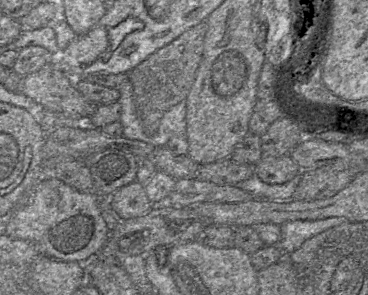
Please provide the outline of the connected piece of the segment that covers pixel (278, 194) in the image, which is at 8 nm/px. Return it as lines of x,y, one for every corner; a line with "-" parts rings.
303,171
296,175
292,180
284,184
267,184
256,174
249,179
237,183
236,187
250,193
254,199
261,200
289,200
294,198
295,191
302,179

